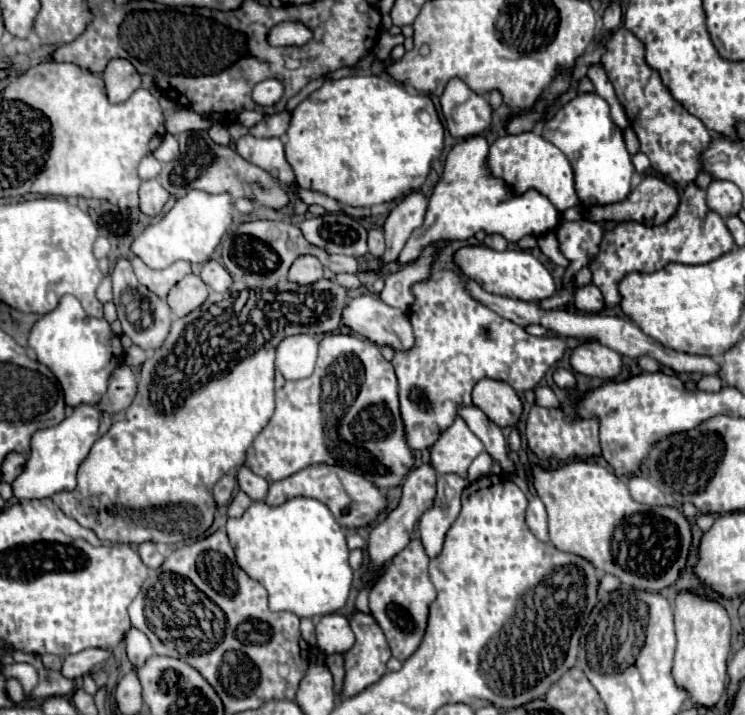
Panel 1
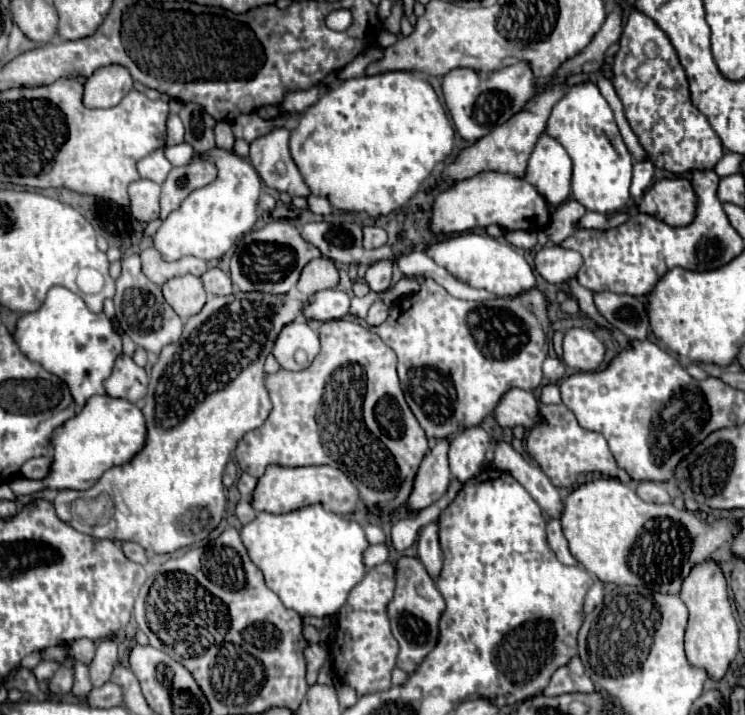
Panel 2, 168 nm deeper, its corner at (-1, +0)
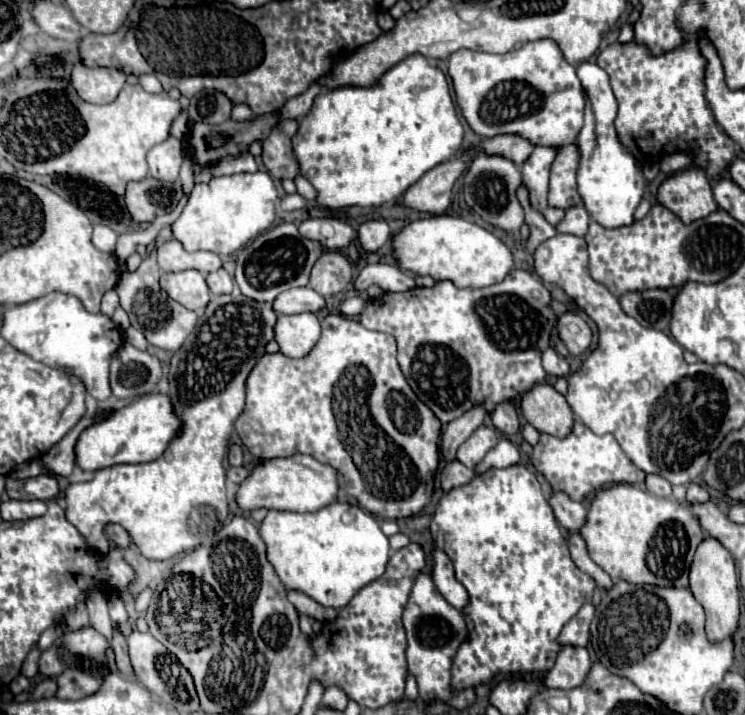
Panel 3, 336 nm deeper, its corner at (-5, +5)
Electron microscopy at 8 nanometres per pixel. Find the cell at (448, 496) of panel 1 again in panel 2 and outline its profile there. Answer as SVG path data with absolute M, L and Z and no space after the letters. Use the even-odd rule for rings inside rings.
M429 523L421 529L417 541L417 553L419 553L419 561L425 565L431 579L437 581L443 569L443 553L437 541L437 523Z

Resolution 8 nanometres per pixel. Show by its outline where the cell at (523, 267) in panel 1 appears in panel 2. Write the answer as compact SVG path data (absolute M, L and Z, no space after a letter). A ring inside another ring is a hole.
M459 233L445 237L427 245L425 253L441 267L445 267L453 277L457 277L465 285L473 285L475 289L491 291L499 297L515 297L517 293L529 291L535 287L533 269L527 261L509 245L499 243L497 239L483 233Z

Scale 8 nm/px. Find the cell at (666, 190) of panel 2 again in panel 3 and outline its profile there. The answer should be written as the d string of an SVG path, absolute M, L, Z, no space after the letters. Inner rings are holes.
M693 166L671 174L657 190L657 202L669 208L683 224L701 220L717 210L707 174Z

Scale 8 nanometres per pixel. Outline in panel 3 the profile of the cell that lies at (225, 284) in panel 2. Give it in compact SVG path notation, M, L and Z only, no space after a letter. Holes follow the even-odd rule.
M219 268L217 272L207 274L207 286L213 294L231 294L231 290L235 286L235 280L225 268Z

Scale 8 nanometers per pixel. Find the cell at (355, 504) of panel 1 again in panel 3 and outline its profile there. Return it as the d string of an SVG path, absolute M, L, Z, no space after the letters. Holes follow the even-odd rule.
M293 454L287 458L273 458L253 468L251 476L237 490L237 504L241 510L273 508L287 512L317 512L337 500L339 494L339 472L321 464L311 456Z

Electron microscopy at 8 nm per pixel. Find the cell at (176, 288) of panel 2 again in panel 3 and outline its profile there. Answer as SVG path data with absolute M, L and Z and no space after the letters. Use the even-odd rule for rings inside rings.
M197 270L171 272L161 276L161 288L179 304L189 310L201 310L209 302L209 286L205 284L205 276Z

